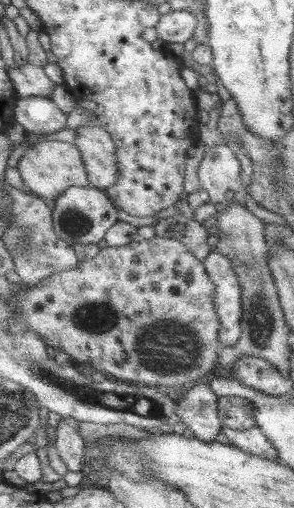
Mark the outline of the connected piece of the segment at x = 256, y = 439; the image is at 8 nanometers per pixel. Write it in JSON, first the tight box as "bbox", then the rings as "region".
{"bbox":[221,426,277,460],"region":[[[222,426],[221,432],[229,440],[229,444],[236,446],[238,450],[243,450],[260,458],[277,460],[277,452],[274,447],[255,426],[244,430],[232,430],[227,426]]]}

